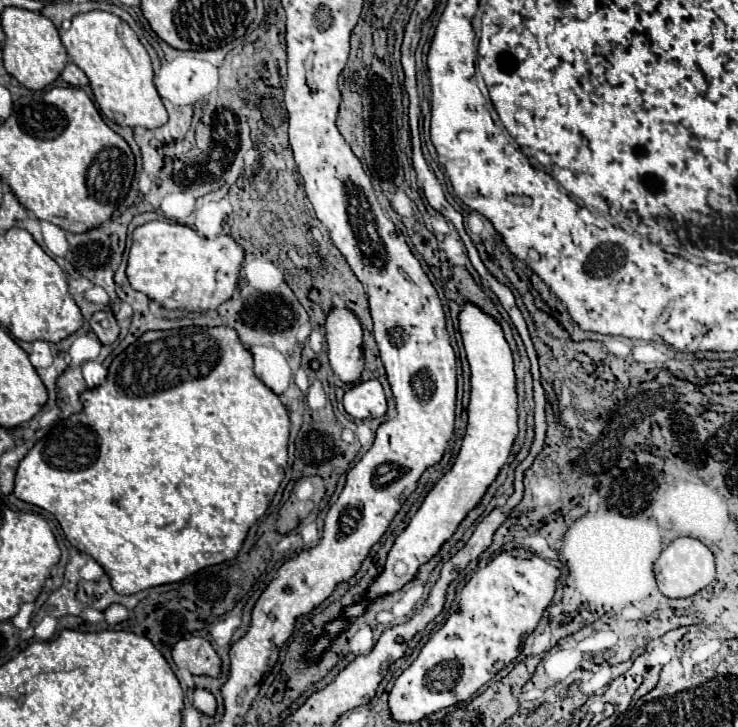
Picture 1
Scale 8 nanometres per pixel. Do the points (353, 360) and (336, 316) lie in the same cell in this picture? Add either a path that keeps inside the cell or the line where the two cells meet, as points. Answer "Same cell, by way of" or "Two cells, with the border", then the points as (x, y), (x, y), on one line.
Same cell, by way of (345, 363)

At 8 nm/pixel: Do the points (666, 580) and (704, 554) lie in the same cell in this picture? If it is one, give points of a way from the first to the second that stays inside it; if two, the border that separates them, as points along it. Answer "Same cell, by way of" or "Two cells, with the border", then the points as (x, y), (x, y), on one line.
Same cell, by way of (686, 566)

